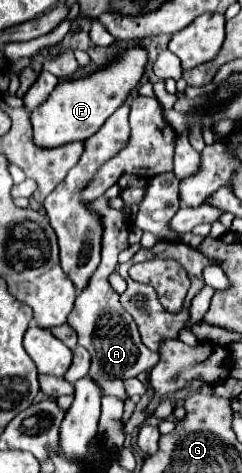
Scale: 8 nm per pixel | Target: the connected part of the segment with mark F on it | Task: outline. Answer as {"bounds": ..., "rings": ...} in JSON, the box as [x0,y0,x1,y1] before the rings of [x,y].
{"bounds":[31,46,149,148],"rings":[[[143,46],[125,48],[117,52],[107,66],[95,70],[85,78],[59,80],[49,98],[31,112],[35,144],[41,148],[55,148],[75,140],[85,142],[105,124],[105,120],[125,102],[129,92],[139,84],[147,60],[149,56]]]}

